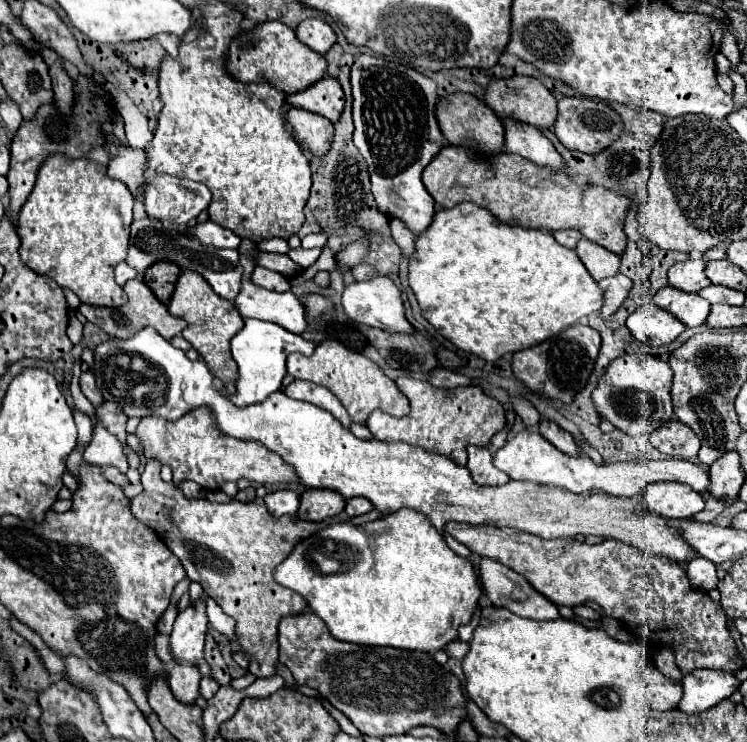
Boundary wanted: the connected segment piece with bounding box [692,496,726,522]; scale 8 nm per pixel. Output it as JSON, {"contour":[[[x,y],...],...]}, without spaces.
{"contour":[[[706,498],[706,508],[702,510],[702,512],[698,512],[698,514],[694,514],[692,516],[692,520],[694,522],[712,522],[722,510],[724,510],[726,506],[722,506],[722,502],[718,502],[716,498]]]}

